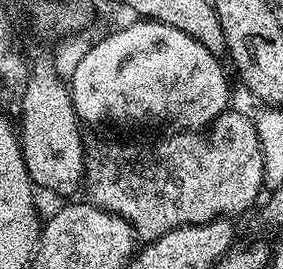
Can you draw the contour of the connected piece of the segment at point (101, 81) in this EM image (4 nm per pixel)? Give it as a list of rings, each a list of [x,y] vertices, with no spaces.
[[[139,18],[134,21],[136,24],[127,24],[124,28],[119,28],[116,32],[108,31],[102,38],[96,40],[95,45],[85,58],[77,65],[69,79],[69,91],[71,93],[71,105],[75,107],[76,114],[79,115],[80,121],[87,124],[172,124],[170,127],[175,130],[202,130],[208,124],[217,119],[221,113],[228,111],[229,104],[227,99],[231,96],[231,88],[227,85],[227,76],[223,73],[220,57],[215,56],[201,42],[197,42],[189,34],[177,30],[168,24],[162,24],[160,20],[148,20]]]

